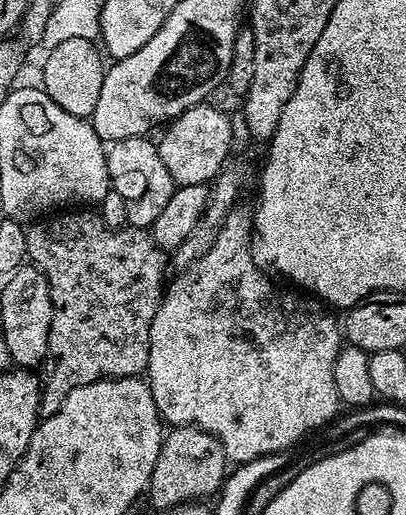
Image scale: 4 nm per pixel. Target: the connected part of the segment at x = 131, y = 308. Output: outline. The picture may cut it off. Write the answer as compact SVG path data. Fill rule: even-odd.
M65 210L38 219L25 230L27 257L47 278L53 303L43 365L45 376L43 372L41 380L42 417L55 414L59 406L63 406L67 394L71 394L71 390L79 390L79 386L115 376L140 377L148 369L151 322L167 288L166 249L160 248L146 229L132 226L109 228L96 211L81 211L85 210Z

